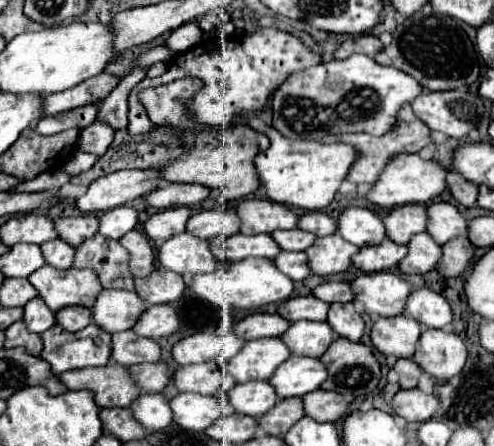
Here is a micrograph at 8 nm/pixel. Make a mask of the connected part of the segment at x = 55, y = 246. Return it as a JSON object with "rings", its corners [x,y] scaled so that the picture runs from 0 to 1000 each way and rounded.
{"rings":[[[101,538],[93,547],[81,547],[85,556],[85,574],[93,583],[97,596],[105,601],[117,601],[117,605],[134,605],[146,596],[146,583],[150,583],[150,556],[126,538]]]}

